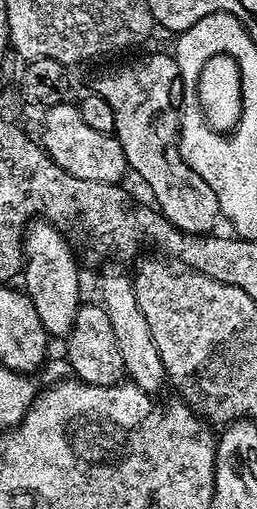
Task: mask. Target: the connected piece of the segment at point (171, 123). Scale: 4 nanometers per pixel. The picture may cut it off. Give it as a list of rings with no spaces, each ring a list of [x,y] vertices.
[[[170,51],[151,52],[101,73],[93,92],[113,106],[113,135],[125,154],[128,169],[147,183],[154,207],[182,232],[201,236],[214,229],[211,227],[221,213],[213,186],[194,172],[179,153],[180,109],[177,104],[175,108],[175,84],[177,88],[179,83],[174,55]]]

